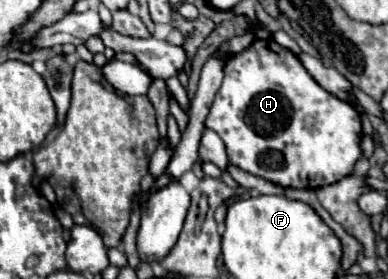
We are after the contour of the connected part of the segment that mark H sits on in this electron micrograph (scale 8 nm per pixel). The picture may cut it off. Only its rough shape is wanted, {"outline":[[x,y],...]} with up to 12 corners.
{"outline":[[274,39],[224,65],[206,127],[232,165],[318,189],[360,113]]}

